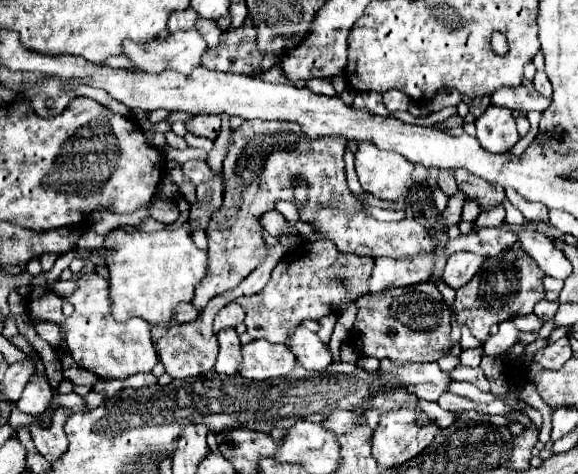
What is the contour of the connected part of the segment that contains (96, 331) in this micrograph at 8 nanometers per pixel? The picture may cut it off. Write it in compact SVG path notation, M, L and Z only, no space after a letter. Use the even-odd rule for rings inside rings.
M91 273L78 279L75 291L75 317L65 317L61 313L63 299L57 297L51 289L37 286L33 289L28 304L29 314L41 321L57 323L65 331L65 347L75 359L75 363L101 379L127 379L135 373L149 373L157 363L157 353L151 341L151 327L143 319L127 319L119 323L111 315L109 283L105 277ZM38 300L39 311L35 311Z

